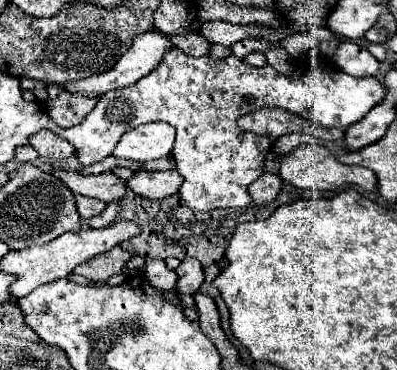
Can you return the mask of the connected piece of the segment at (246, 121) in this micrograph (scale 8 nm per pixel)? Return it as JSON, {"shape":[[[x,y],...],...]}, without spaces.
{"shape":[[[263,107],[263,109],[255,109],[247,115],[241,115],[237,119],[239,129],[243,131],[251,131],[257,135],[267,135],[271,139],[277,139],[281,135],[289,135],[289,133],[309,133],[315,137],[321,137],[325,141],[335,141],[335,139],[343,139],[345,133],[341,129],[335,127],[321,127],[317,123],[307,123],[305,117],[295,115],[287,109],[281,107]]]}

